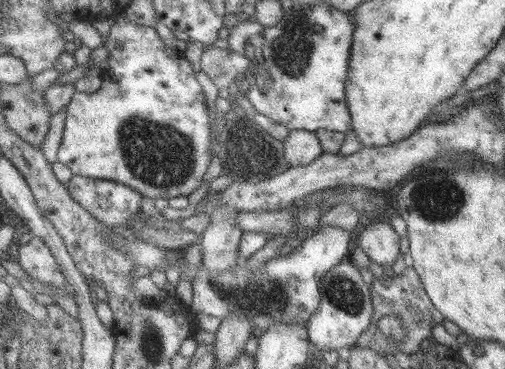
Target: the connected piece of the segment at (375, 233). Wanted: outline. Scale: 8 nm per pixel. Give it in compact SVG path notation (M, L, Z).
M376 220L364 226L358 237L359 247L370 261L382 268L391 266L398 256L398 234L390 223Z

